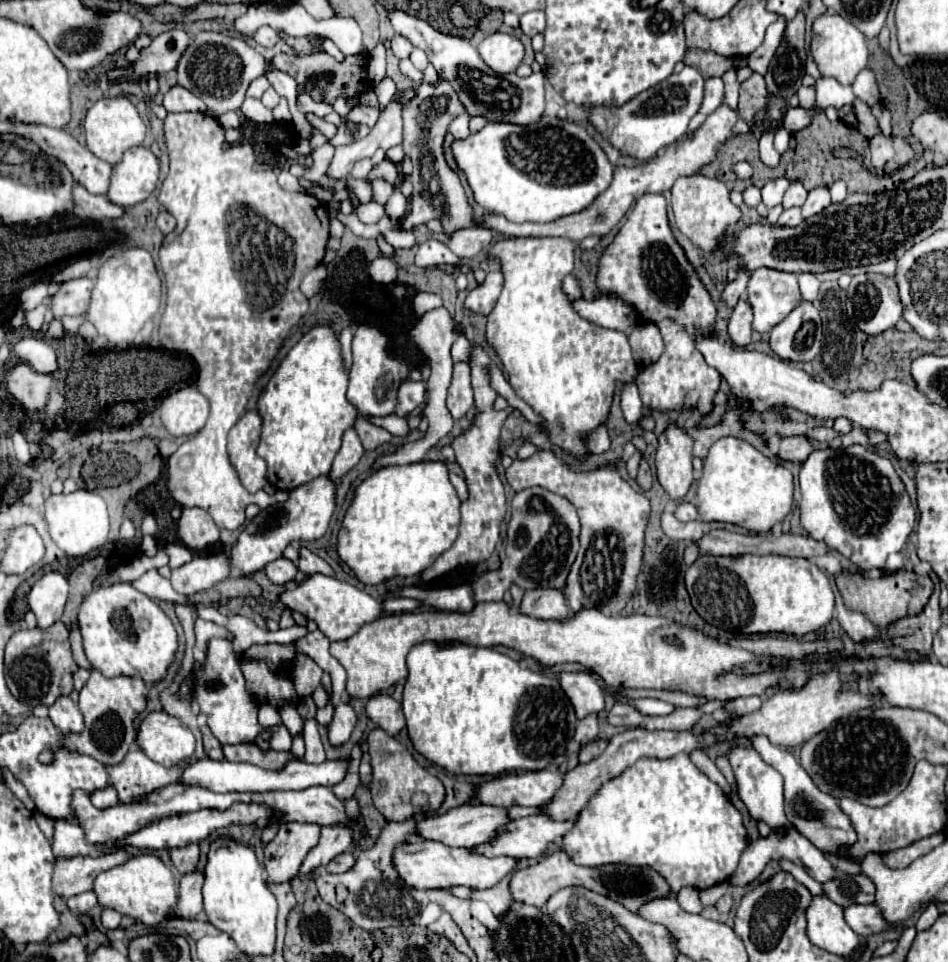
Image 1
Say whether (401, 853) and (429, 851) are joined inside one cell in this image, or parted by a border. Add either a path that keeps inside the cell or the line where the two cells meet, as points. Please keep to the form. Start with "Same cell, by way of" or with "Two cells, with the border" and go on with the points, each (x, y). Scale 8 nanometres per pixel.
Same cell, by way of (405, 860)

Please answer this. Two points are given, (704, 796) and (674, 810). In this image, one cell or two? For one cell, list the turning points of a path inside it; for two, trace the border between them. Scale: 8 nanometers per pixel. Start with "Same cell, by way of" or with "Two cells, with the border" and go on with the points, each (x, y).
Same cell, by way of (704, 814)

